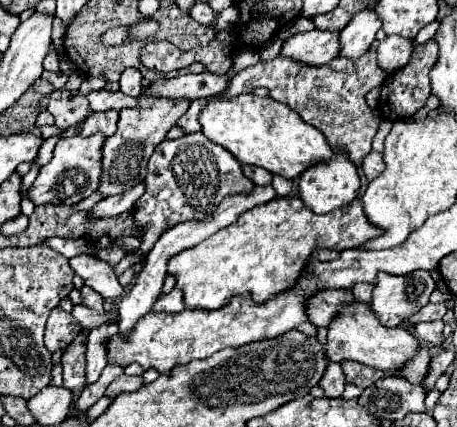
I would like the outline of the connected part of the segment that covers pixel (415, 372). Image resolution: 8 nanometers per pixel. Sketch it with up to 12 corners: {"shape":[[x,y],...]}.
{"shape":[[426,347],[402,371],[394,373],[422,385],[430,353]]}

